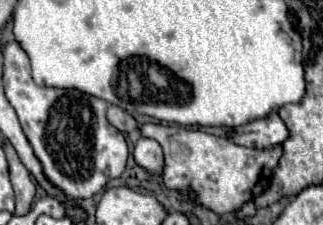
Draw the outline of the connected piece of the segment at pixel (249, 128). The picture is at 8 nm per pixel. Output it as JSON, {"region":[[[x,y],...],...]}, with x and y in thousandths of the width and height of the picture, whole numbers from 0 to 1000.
{"region":[[[839,498],[827,524],[789,533],[715,587],[715,631],[765,658],[808,658],[808,667],[814,658],[833,667],[858,640],[876,640],[889,613],[895,613],[895,578],[858,498]]]}

